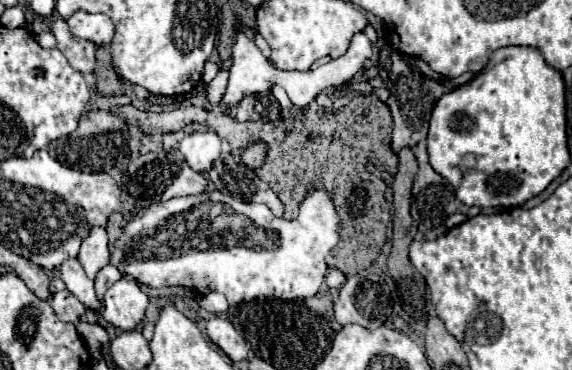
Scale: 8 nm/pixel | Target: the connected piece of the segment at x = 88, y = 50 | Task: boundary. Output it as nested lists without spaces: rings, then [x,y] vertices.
[[[56,18],[54,24],[52,24],[52,34],[56,36],[56,42],[58,42],[58,50],[66,56],[68,64],[76,70],[80,70],[82,74],[88,74],[94,70],[94,52],[96,52],[96,44],[88,42],[88,40],[80,40],[76,38],[66,20],[62,18]]]

